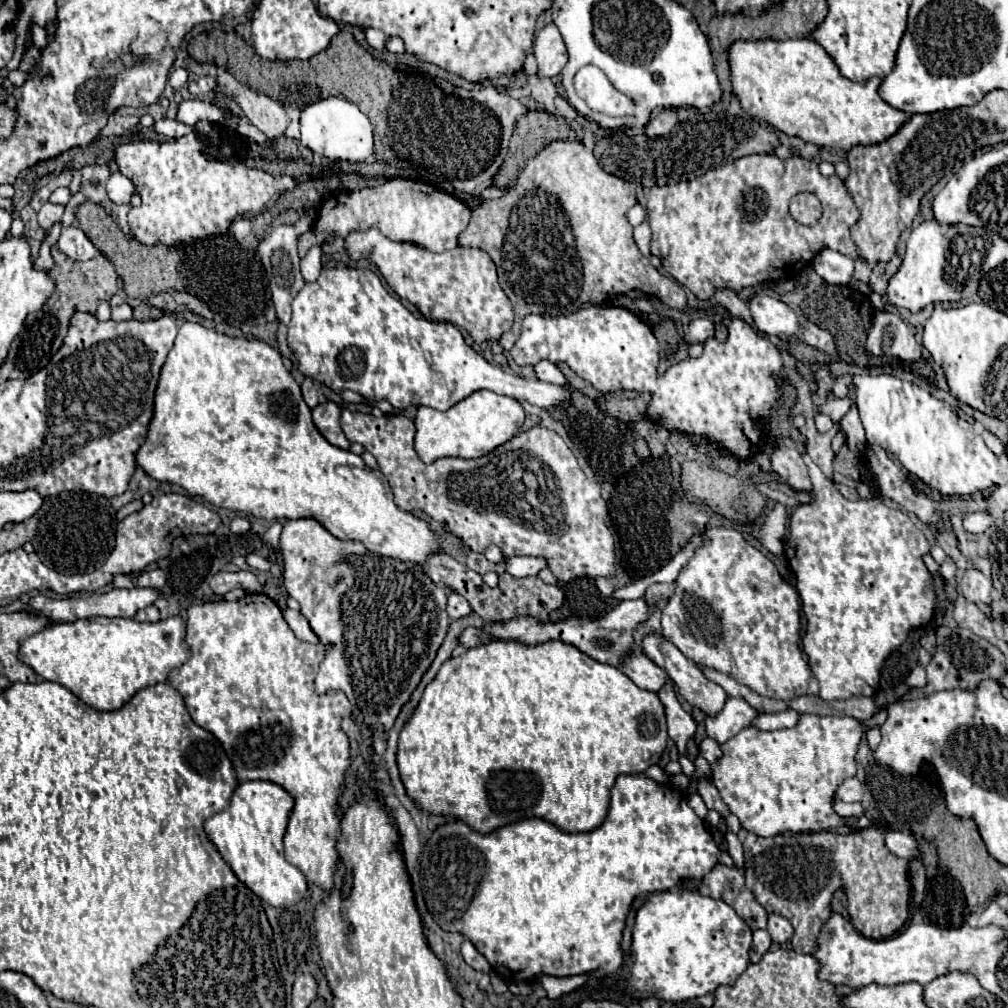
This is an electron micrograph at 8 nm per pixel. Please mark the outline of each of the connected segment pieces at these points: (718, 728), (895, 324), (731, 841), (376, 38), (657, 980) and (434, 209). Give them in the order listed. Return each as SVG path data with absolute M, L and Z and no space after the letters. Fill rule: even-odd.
M727 698L721 714L707 716L707 736L717 740L719 744L727 742L739 730L751 726L751 722L761 714L761 710L753 708L743 698Z
M879 312L875 316L865 342L865 352L873 356L897 356L905 362L917 362L921 358L921 346L909 326L893 312Z
M733 832L727 834L727 852L729 852L729 856L733 858L735 866L741 868L741 866L743 866L743 848L741 848L739 838L737 838Z
M367 28L365 30L365 40L369 42L371 48L375 50L385 50L385 34L377 28Z
M691 890L655 892L637 912L631 954L625 958L625 964L619 970L619 988L631 998L633 994L637 998L643 998L661 992L663 998L669 1002L683 1002L689 998L705 996L707 992L713 992L721 984L731 986L731 982L735 982L735 978L749 964L747 958L749 946L751 946L751 928L723 900L713 900Z
M393 178L385 184L347 192L345 198L333 196L321 202L313 226L299 236L299 256L303 258L311 246L333 242L337 236L347 238L353 230L379 228L383 236L399 242L413 242L431 252L445 252L457 246L457 236L467 228L471 210L455 196L405 178Z

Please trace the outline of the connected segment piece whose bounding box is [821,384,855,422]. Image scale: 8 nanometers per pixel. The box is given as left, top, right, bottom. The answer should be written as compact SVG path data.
M851 384L845 398L833 398L833 402L821 406L821 412L827 412L833 418L833 422L839 422L853 406L855 406L855 386Z

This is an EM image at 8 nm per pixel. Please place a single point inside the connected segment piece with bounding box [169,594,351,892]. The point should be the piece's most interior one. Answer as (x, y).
(249, 681)

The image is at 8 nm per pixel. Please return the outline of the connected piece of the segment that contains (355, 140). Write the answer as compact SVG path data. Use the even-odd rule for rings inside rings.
M327 98L301 112L301 144L331 160L365 162L373 154L373 126L357 104L345 98Z

